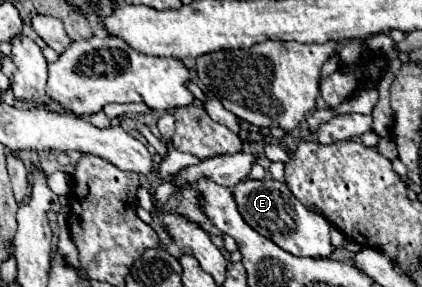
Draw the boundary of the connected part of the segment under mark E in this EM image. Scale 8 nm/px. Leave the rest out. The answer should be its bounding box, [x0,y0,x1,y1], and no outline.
[234,178,336,258]

